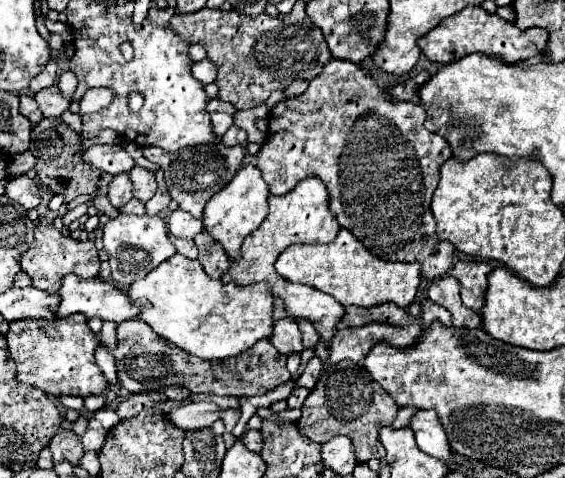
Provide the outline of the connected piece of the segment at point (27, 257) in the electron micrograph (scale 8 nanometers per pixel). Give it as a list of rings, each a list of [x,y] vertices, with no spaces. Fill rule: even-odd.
[[[47,210],[45,216],[39,216],[39,224],[35,226],[35,242],[29,246],[29,250],[19,260],[21,270],[33,280],[33,286],[47,294],[55,294],[61,288],[63,278],[68,274],[77,274],[81,278],[95,278],[99,272],[99,266],[101,266],[95,242],[91,242],[91,240],[81,242],[81,240],[63,236],[53,226],[55,218],[57,218],[57,212],[53,212],[53,210]]]

